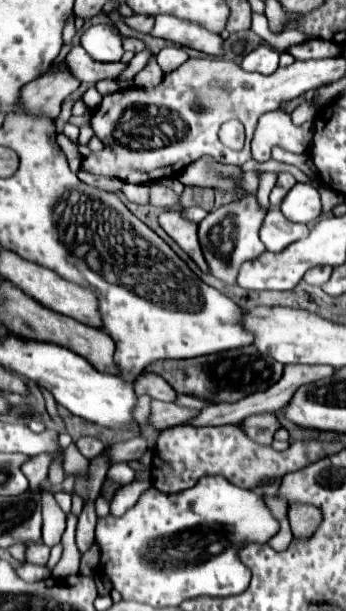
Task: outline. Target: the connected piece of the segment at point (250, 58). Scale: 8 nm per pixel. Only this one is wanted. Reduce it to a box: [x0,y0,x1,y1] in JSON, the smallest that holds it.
[241,46,277,74]

